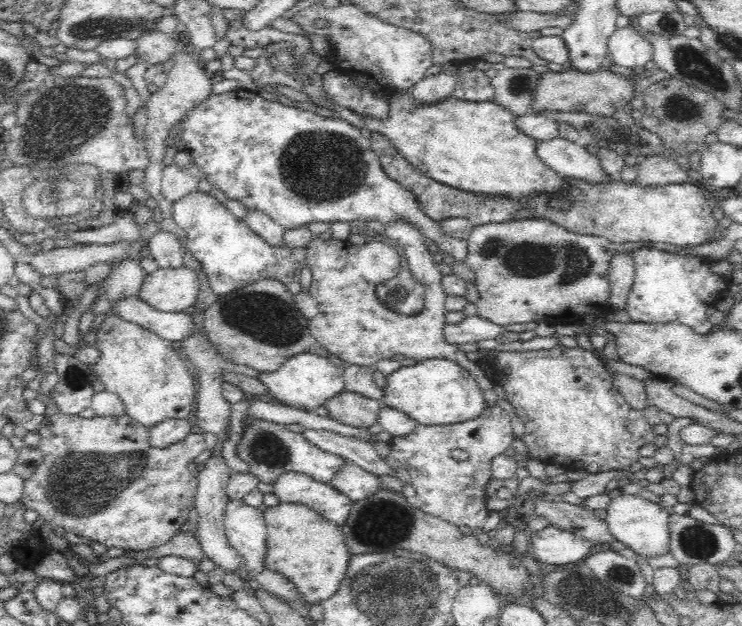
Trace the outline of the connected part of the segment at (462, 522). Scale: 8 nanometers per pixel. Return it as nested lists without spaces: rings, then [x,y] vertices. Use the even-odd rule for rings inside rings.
[[[496,405],[468,422],[444,426],[417,425],[410,434],[390,440],[390,455],[408,471],[409,482],[416,489],[413,503],[418,509],[445,518],[456,527],[470,527],[478,533],[484,531],[491,513],[487,508],[486,486],[493,476],[492,461],[512,446],[514,438],[508,413]],[[452,450],[466,450],[468,458],[458,461],[452,457]]]

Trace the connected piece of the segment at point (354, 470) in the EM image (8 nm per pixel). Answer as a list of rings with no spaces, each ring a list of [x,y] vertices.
[[[349,461],[340,466],[340,470],[329,483],[338,492],[348,496],[353,503],[375,494],[380,489],[380,481],[373,472]]]

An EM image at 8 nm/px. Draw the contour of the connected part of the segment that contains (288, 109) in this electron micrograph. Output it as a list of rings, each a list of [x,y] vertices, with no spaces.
[[[241,88],[220,96],[210,95],[206,102],[189,110],[183,119],[180,145],[190,152],[196,165],[206,174],[207,182],[222,190],[228,200],[238,200],[245,208],[263,210],[285,230],[306,227],[312,222],[364,220],[388,226],[394,221],[406,221],[412,223],[422,237],[432,239],[441,252],[464,261],[466,243],[454,240],[444,232],[440,222],[421,209],[413,191],[386,174],[370,139],[345,120],[323,117],[295,106],[283,106]]]

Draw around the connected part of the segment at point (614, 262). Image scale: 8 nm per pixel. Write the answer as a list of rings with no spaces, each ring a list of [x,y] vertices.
[[[628,251],[615,252],[609,264],[609,279],[611,284],[610,308],[623,309],[629,296],[635,277],[635,262],[633,253]]]

